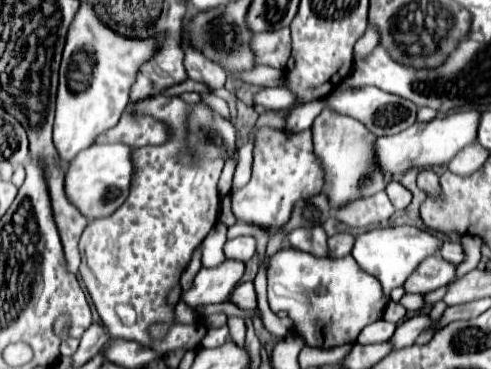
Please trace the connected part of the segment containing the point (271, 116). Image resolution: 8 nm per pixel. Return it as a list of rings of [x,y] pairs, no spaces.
[[[265,113],[257,119],[257,127],[275,127],[275,129],[285,129],[285,113]]]

